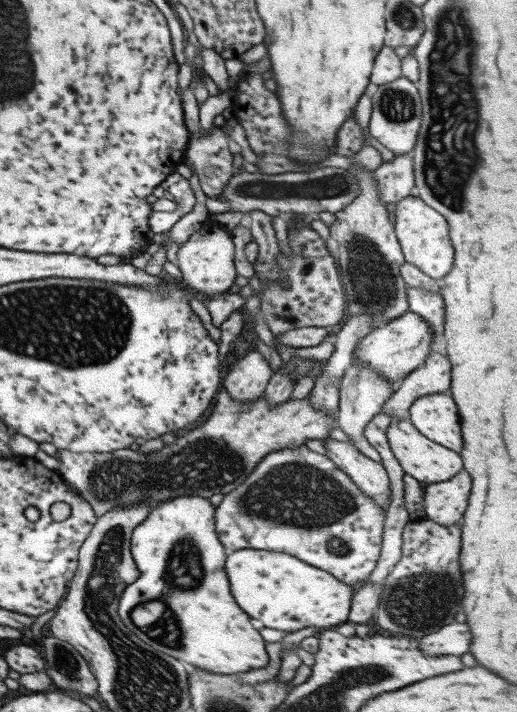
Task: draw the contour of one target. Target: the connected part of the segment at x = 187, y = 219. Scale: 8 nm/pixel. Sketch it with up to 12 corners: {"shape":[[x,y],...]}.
{"shape":[[194,167],[188,180],[196,204],[170,228],[171,243],[184,244],[209,219],[207,196]]}

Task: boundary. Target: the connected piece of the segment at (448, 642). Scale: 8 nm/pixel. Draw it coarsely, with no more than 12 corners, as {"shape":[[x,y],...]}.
{"shape":[[455,621],[419,639],[425,655],[461,656],[470,650],[468,623]]}

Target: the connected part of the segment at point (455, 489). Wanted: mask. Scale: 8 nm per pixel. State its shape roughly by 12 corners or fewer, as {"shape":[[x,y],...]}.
{"shape":[[472,478],[424,486],[426,518],[450,526],[468,506]]}

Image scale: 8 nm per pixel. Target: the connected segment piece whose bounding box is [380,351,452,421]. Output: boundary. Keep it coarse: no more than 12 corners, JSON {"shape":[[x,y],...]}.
{"shape":[[432,351],[380,414],[408,421],[418,398],[449,394],[452,364]]}

